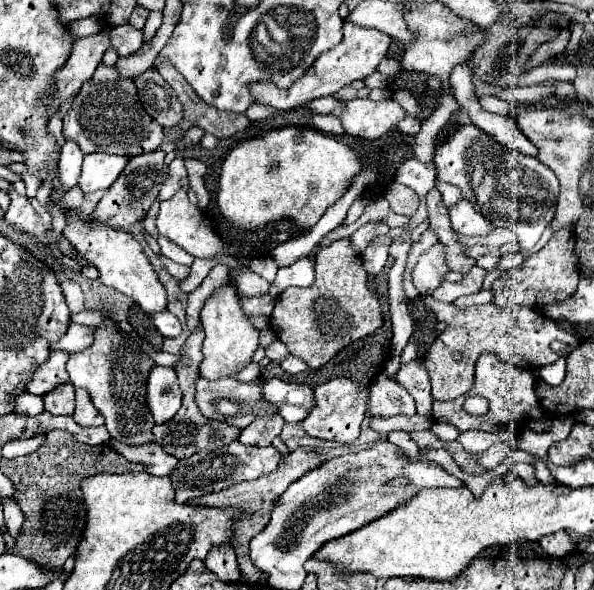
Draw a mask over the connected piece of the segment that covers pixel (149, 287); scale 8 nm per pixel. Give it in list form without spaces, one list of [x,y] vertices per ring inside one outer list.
[[[68,214],[66,216],[66,230],[64,236],[70,240],[70,244],[76,248],[78,254],[86,256],[98,272],[100,272],[100,282],[106,286],[116,288],[118,292],[130,296],[136,304],[146,314],[158,314],[166,310],[166,290],[162,282],[158,280],[158,274],[150,262],[150,258],[144,254],[140,242],[124,230],[108,230],[106,226],[92,226],[84,216],[78,214]]]

